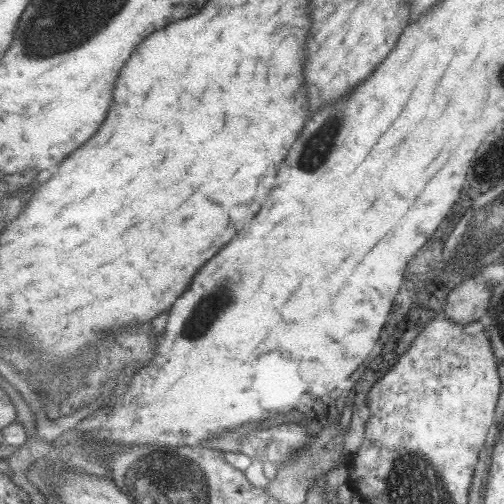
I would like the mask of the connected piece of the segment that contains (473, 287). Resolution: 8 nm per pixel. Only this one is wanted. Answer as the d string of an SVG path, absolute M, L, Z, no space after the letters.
M467 276L461 286L455 287L448 295L444 304L444 316L453 318L454 322L469 324L481 321L485 325L495 326L497 320L491 318L488 308L495 288L486 281L476 281Z

